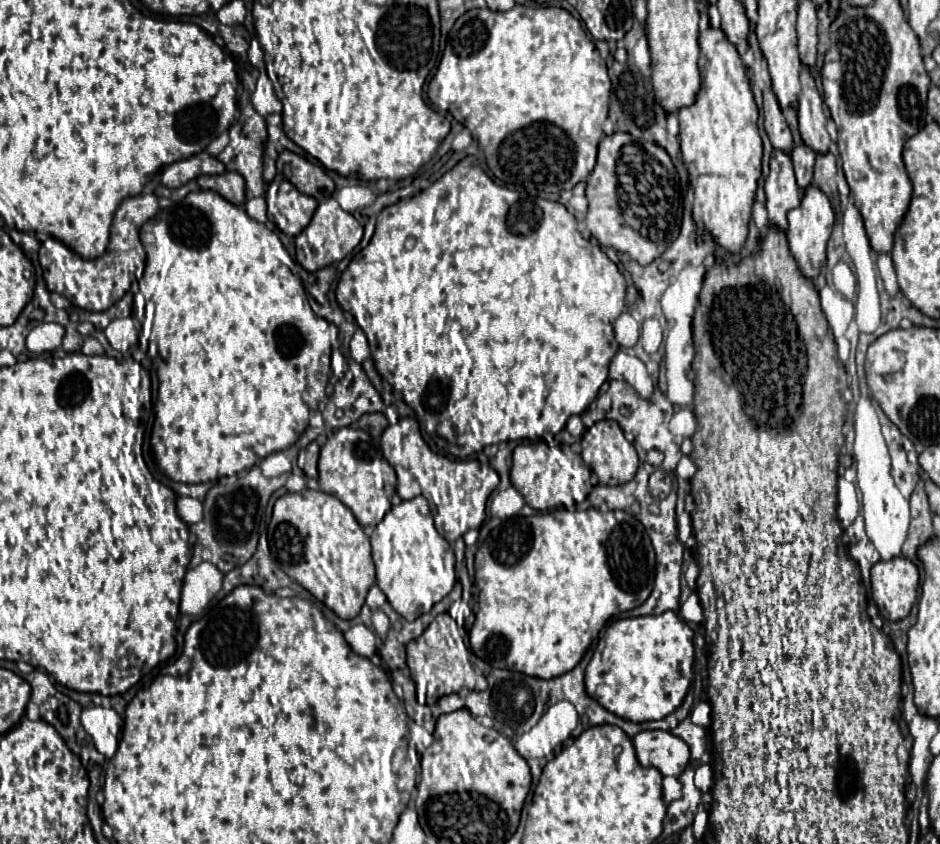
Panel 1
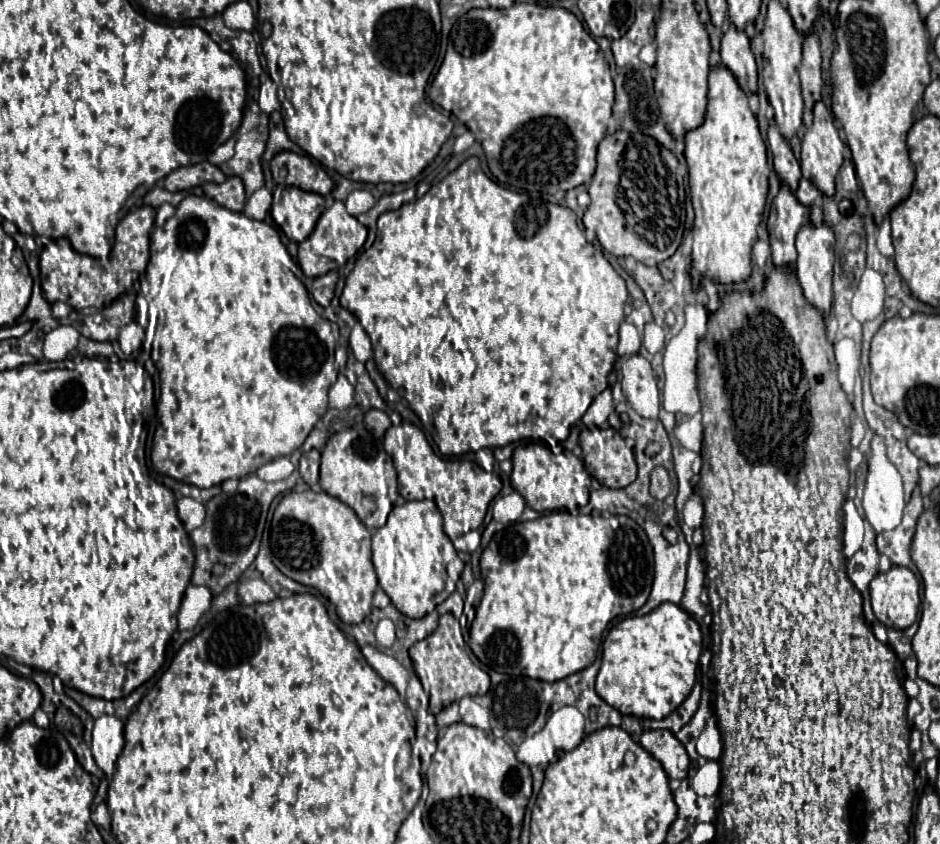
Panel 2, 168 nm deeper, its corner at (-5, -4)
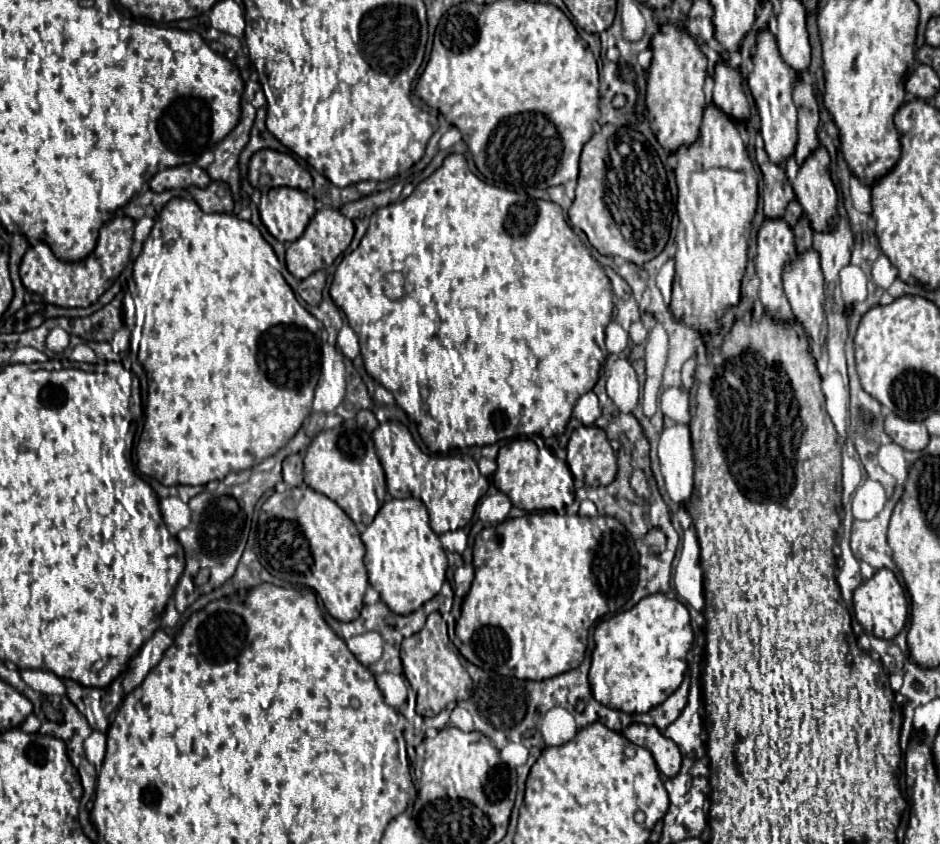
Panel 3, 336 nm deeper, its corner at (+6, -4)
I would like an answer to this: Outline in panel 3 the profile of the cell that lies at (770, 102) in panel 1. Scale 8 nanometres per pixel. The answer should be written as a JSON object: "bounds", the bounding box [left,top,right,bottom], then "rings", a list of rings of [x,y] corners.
{"bounds":[756,148,794,218],"rings":[[[764,148],[756,150],[756,162],[762,170],[762,178],[764,178],[764,214],[766,218],[782,218],[786,212],[786,204],[790,204],[790,200],[794,200],[794,192],[792,186],[788,184],[784,170],[776,164],[772,164],[764,152]]]}

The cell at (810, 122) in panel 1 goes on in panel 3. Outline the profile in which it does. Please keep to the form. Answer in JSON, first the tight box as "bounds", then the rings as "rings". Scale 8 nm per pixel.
{"bounds":[794,146,838,232],"rings":[[[820,146],[798,170],[794,180],[794,194],[800,202],[804,216],[814,232],[832,232],[832,220],[838,216],[836,210],[836,188],[830,178],[830,156]]]}

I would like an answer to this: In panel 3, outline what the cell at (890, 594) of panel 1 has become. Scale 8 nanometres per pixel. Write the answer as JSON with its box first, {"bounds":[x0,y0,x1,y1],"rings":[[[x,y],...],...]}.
{"bounds":[854,568,908,640],"rings":[[[882,568],[870,580],[866,580],[864,584],[860,584],[856,588],[856,592],[854,592],[854,614],[856,614],[856,620],[860,622],[860,626],[868,634],[874,634],[876,638],[882,638],[882,640],[892,640],[904,628],[906,616],[908,616],[908,602],[906,602],[904,590],[898,584],[894,572]]]}

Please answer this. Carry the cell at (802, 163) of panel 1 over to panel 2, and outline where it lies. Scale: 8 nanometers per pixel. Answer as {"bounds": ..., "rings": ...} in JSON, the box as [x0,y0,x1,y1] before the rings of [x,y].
{"bounds":[797,178,821,206],"rings":[[[801,178],[799,188],[797,188],[797,200],[805,206],[811,206],[819,196],[821,196],[821,192],[813,186],[813,182],[809,178]]]}

